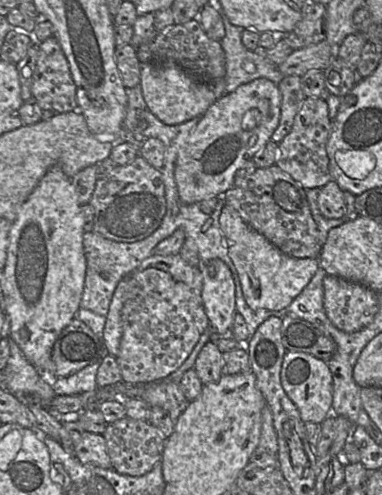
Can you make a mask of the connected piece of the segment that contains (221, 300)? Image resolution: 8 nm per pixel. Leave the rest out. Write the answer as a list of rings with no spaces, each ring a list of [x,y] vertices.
[[[218,258],[200,263],[203,275],[202,300],[213,333],[233,338],[232,327],[237,312],[235,283],[228,266]]]

